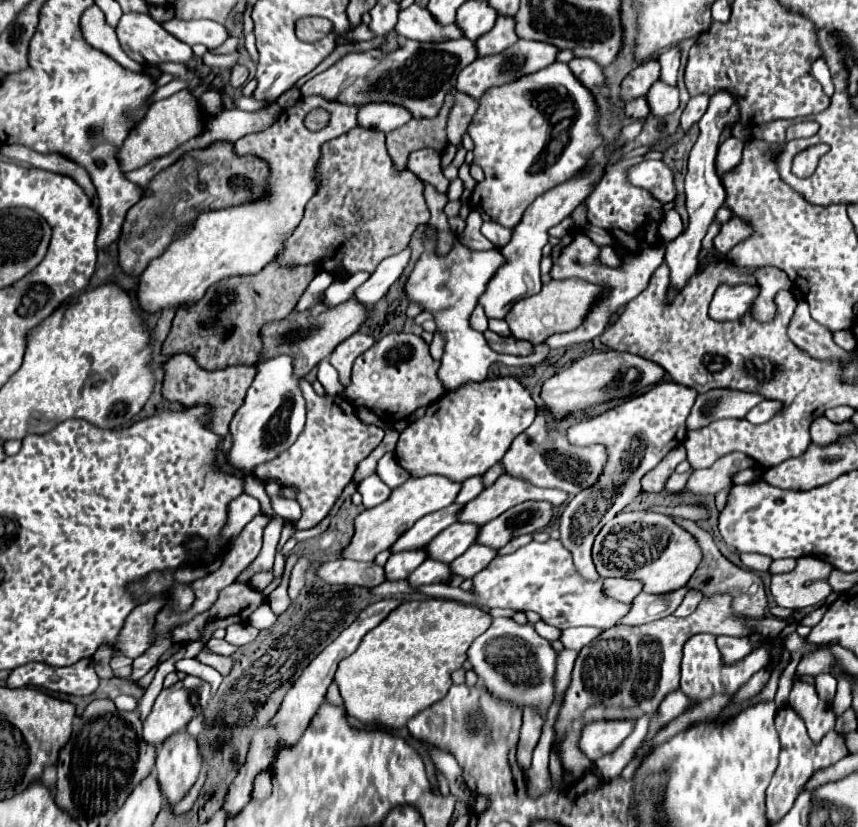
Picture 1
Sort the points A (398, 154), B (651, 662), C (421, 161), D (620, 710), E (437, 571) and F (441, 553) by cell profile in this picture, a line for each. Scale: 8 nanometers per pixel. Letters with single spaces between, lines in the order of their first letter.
A
B D
C
E
F

